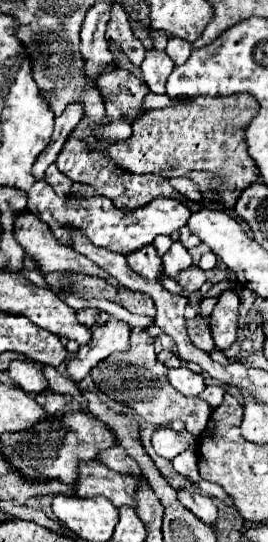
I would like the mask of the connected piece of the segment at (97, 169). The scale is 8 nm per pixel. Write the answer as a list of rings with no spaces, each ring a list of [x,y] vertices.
[[[78,125],[74,129],[74,133],[70,135],[70,139],[66,141],[62,153],[58,155],[58,169],[70,177],[74,183],[86,183],[92,185],[96,195],[104,195],[108,197],[114,205],[118,205],[118,209],[124,211],[134,211],[138,207],[148,205],[152,199],[156,197],[168,197],[168,199],[176,199],[180,203],[188,203],[188,199],[184,199],[178,191],[174,191],[170,187],[170,183],[164,177],[154,177],[154,175],[132,175],[132,173],[122,173],[122,169],[114,169],[114,165],[110,165],[110,161],[106,161],[106,157],[102,157],[102,153],[98,153],[98,149],[94,149],[94,153],[86,153],[86,149],[82,149],[82,145],[86,141],[96,141],[96,145],[104,147],[104,141],[98,141],[94,137],[94,133],[90,133],[90,125]]]

